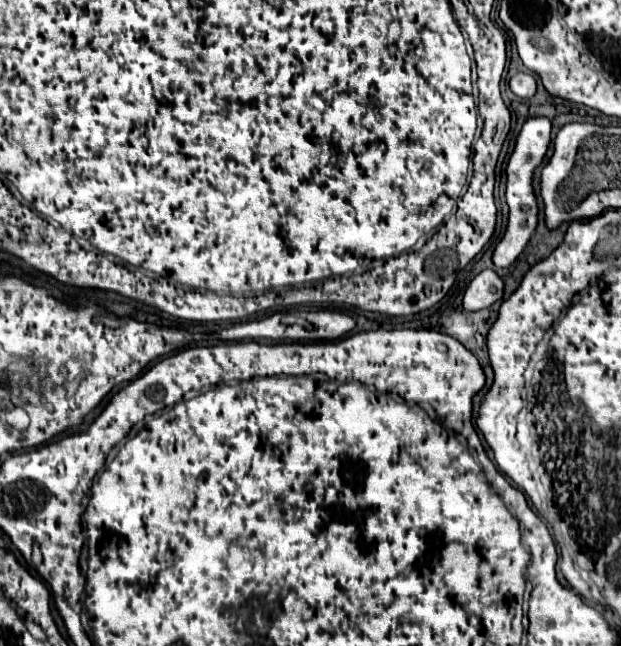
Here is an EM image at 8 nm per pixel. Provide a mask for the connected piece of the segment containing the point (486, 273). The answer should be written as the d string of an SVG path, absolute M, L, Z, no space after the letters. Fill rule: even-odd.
M482 270L464 292L464 308L468 312L476 312L502 300L502 296L504 280L494 270Z

